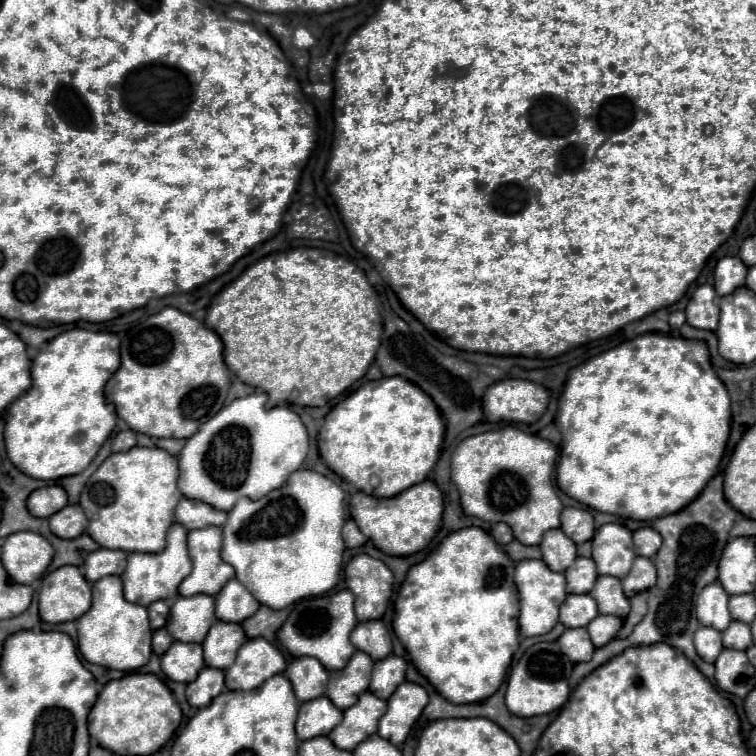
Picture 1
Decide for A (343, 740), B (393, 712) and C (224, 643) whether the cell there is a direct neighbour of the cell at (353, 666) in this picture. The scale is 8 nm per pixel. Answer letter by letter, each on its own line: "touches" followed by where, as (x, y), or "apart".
A: touches (357, 700)
B: apart
C: apart

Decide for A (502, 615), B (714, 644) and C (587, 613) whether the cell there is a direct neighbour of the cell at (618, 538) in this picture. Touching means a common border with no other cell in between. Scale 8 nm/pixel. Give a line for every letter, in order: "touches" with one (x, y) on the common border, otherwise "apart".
A: apart
B: apart
C: apart

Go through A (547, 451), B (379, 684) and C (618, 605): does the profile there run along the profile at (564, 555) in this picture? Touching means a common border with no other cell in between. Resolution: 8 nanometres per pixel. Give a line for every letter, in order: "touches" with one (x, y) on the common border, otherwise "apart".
A: touches (545, 533)
B: apart
C: apart

